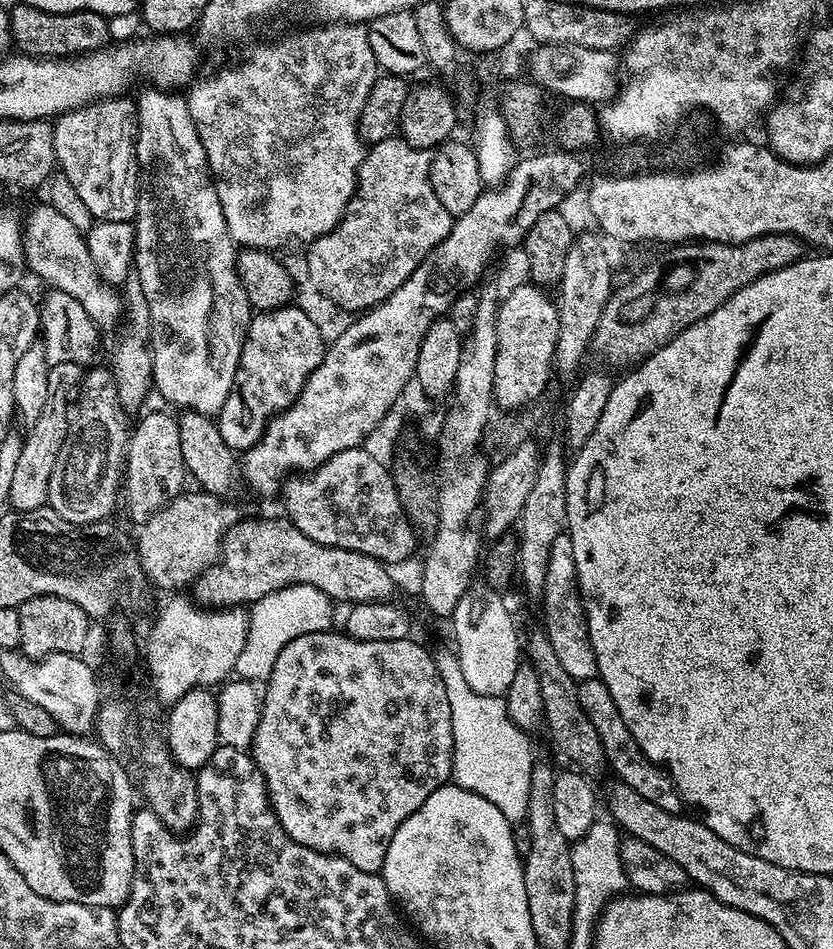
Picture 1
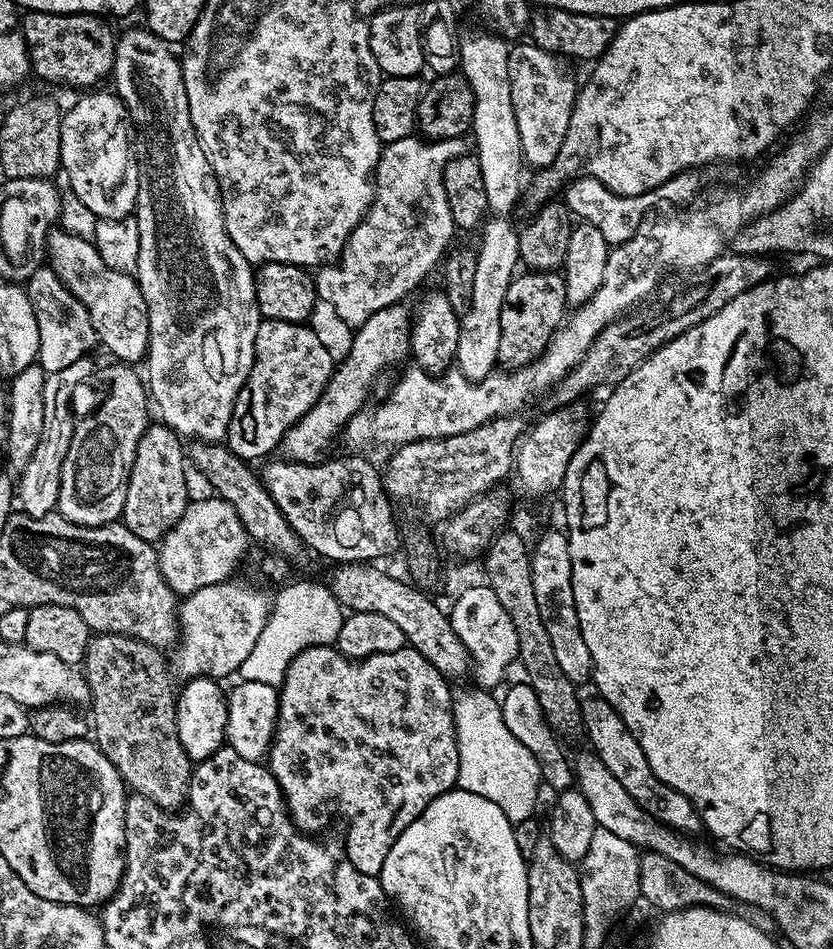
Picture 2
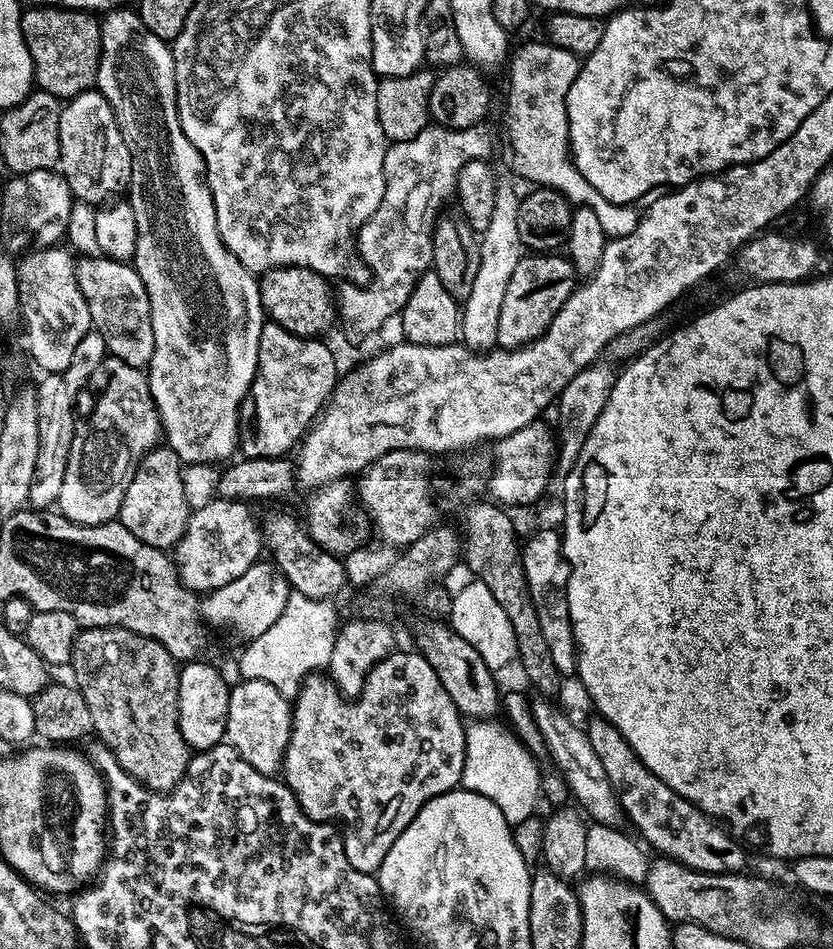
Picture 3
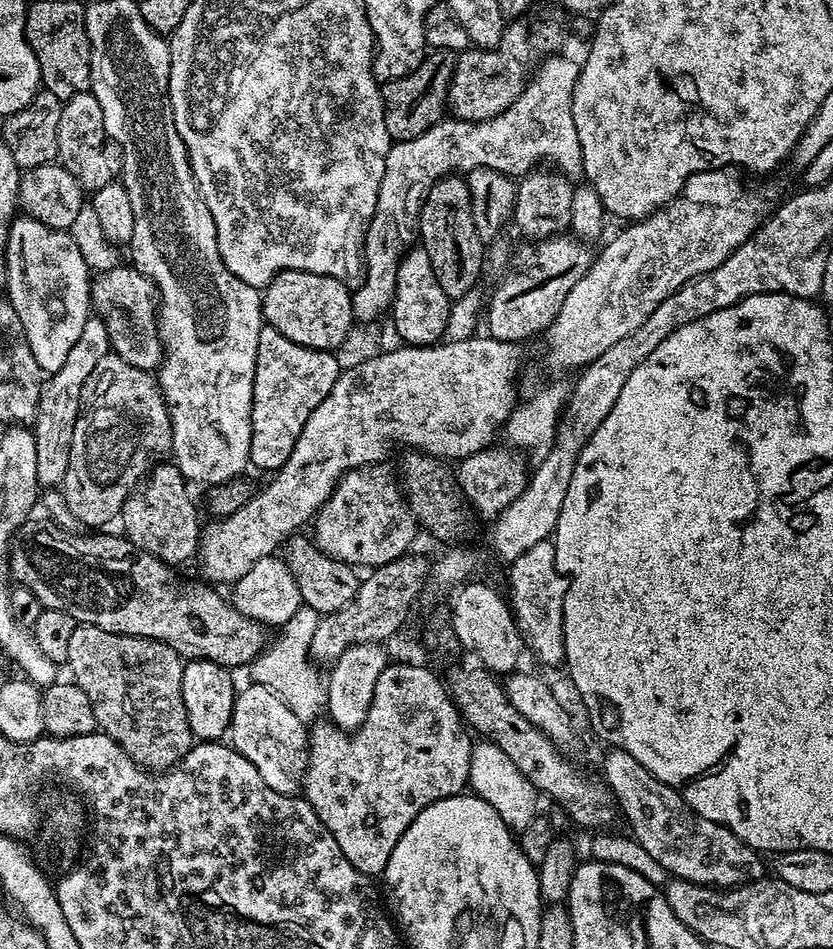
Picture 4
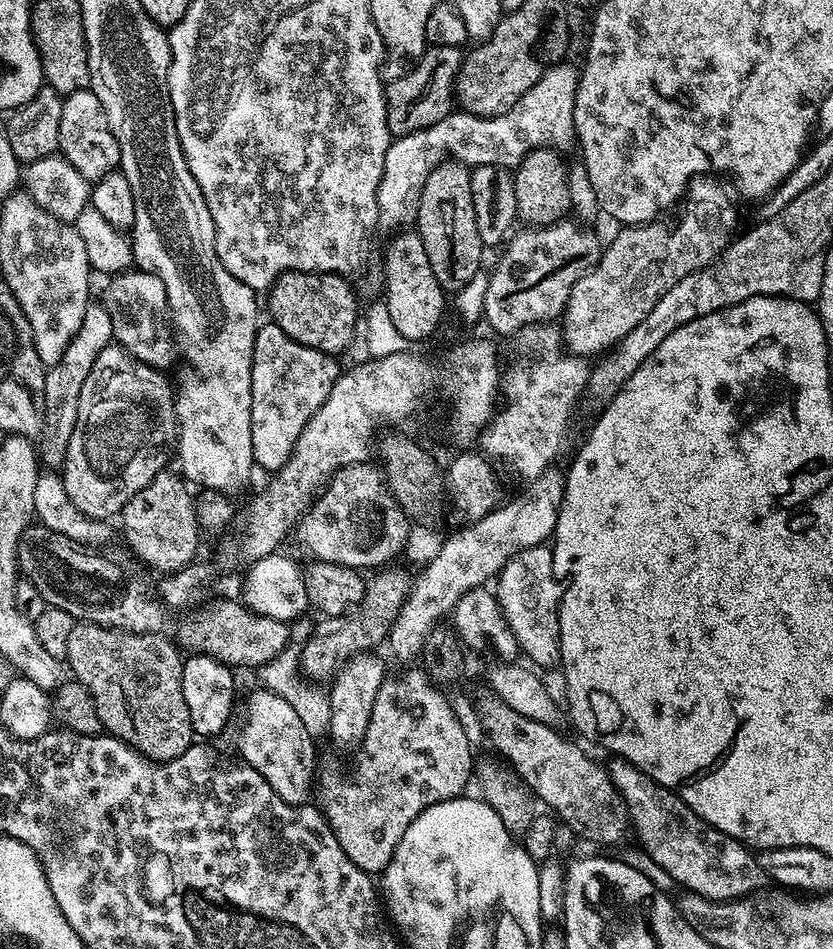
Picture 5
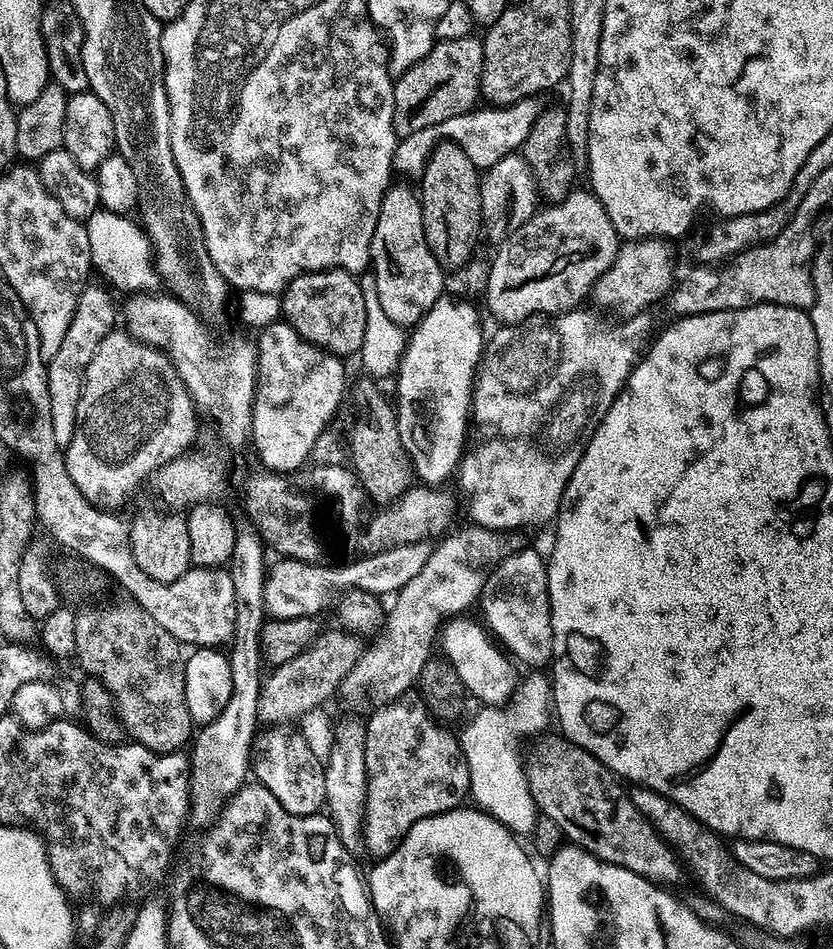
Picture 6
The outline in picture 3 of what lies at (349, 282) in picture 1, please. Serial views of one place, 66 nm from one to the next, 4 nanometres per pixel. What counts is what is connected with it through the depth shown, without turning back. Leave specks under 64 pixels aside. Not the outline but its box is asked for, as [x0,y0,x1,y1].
[334,126,492,345]

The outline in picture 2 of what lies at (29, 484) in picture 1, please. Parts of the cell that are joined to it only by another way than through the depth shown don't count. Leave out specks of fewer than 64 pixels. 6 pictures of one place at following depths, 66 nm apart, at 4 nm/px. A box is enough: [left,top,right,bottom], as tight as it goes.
[14,358,92,518]

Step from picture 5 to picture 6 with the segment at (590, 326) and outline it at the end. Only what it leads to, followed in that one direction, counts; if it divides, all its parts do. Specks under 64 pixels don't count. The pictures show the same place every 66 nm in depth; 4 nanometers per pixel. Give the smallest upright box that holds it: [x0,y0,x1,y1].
[590,238,674,318]

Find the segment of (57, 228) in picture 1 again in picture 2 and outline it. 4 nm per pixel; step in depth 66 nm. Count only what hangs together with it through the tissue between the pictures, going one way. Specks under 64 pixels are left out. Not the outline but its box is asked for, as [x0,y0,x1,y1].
[46,230,148,366]

